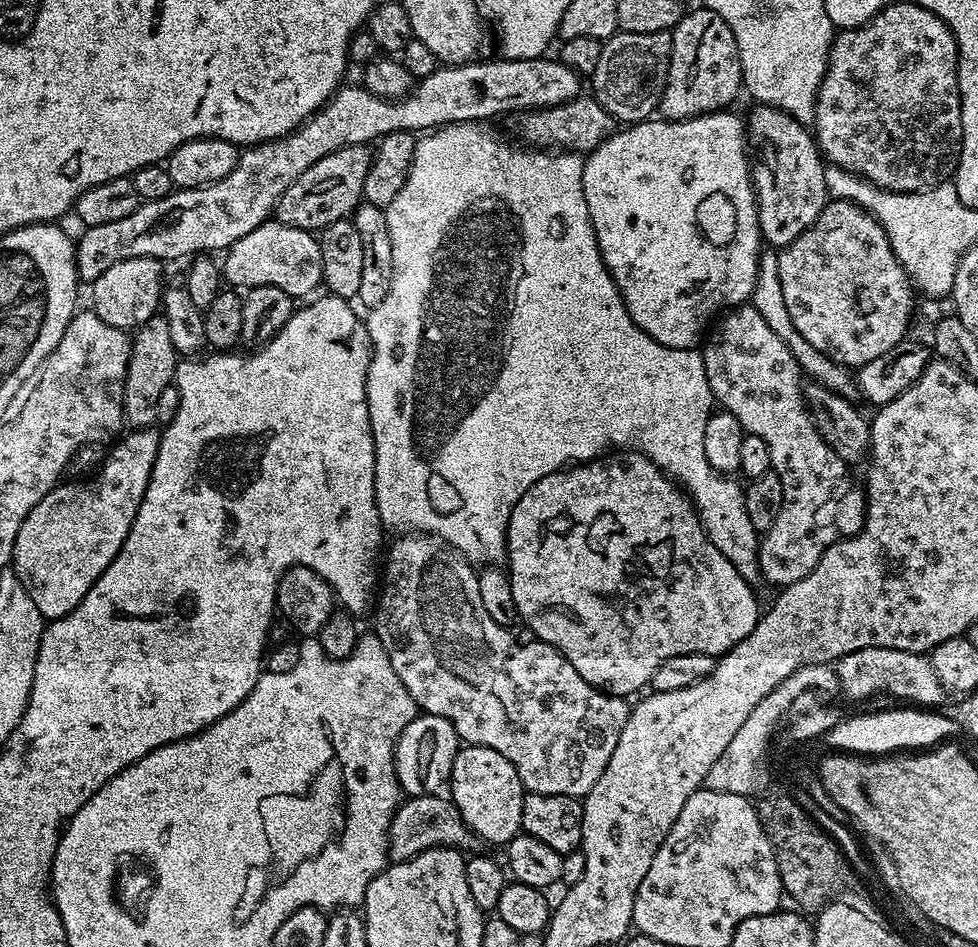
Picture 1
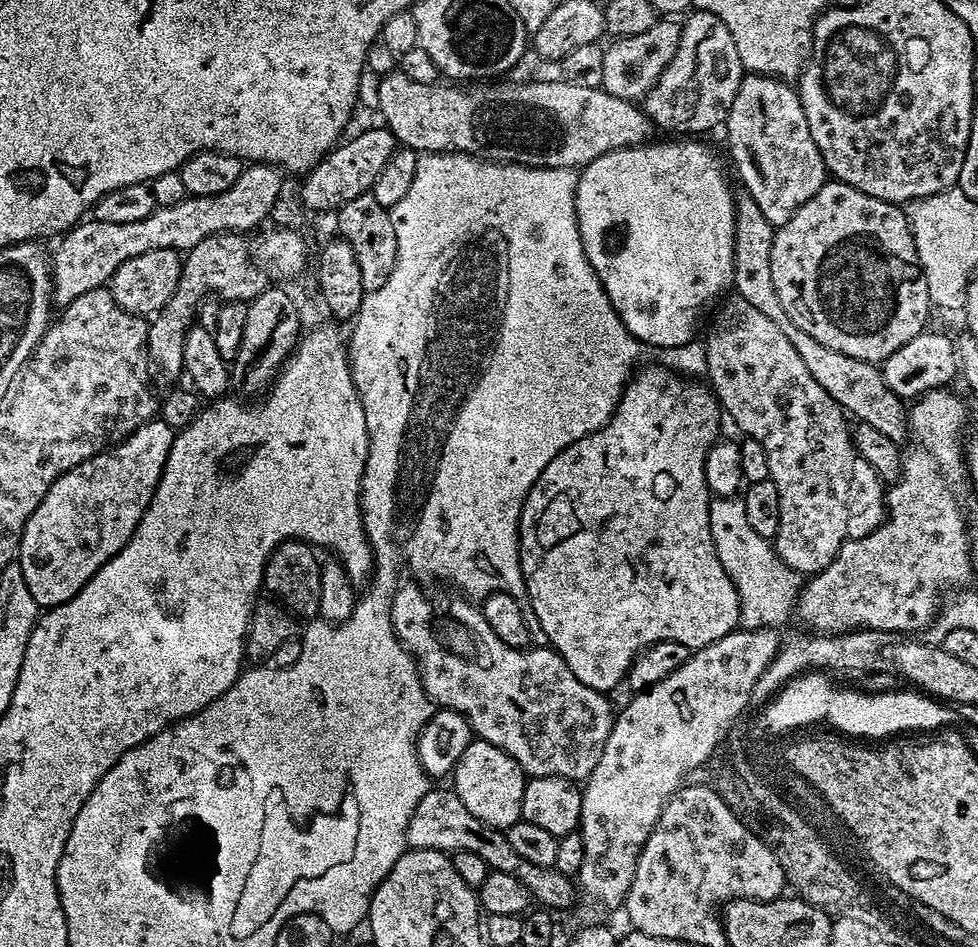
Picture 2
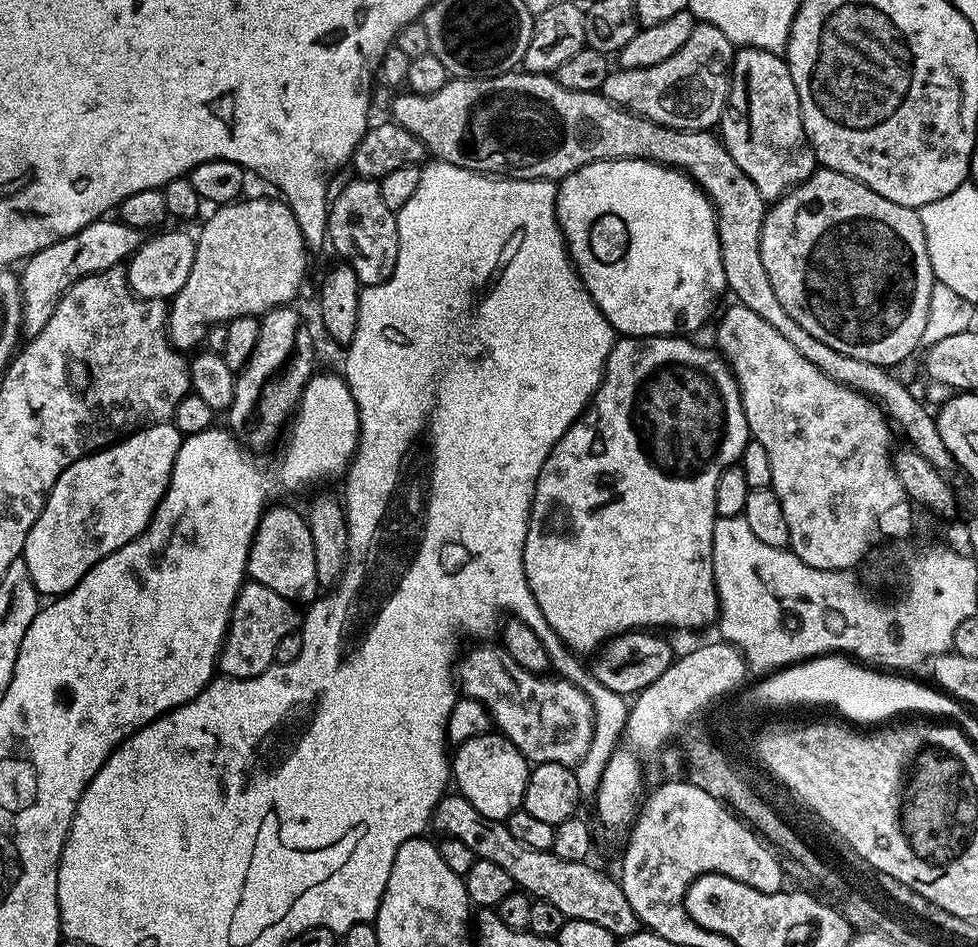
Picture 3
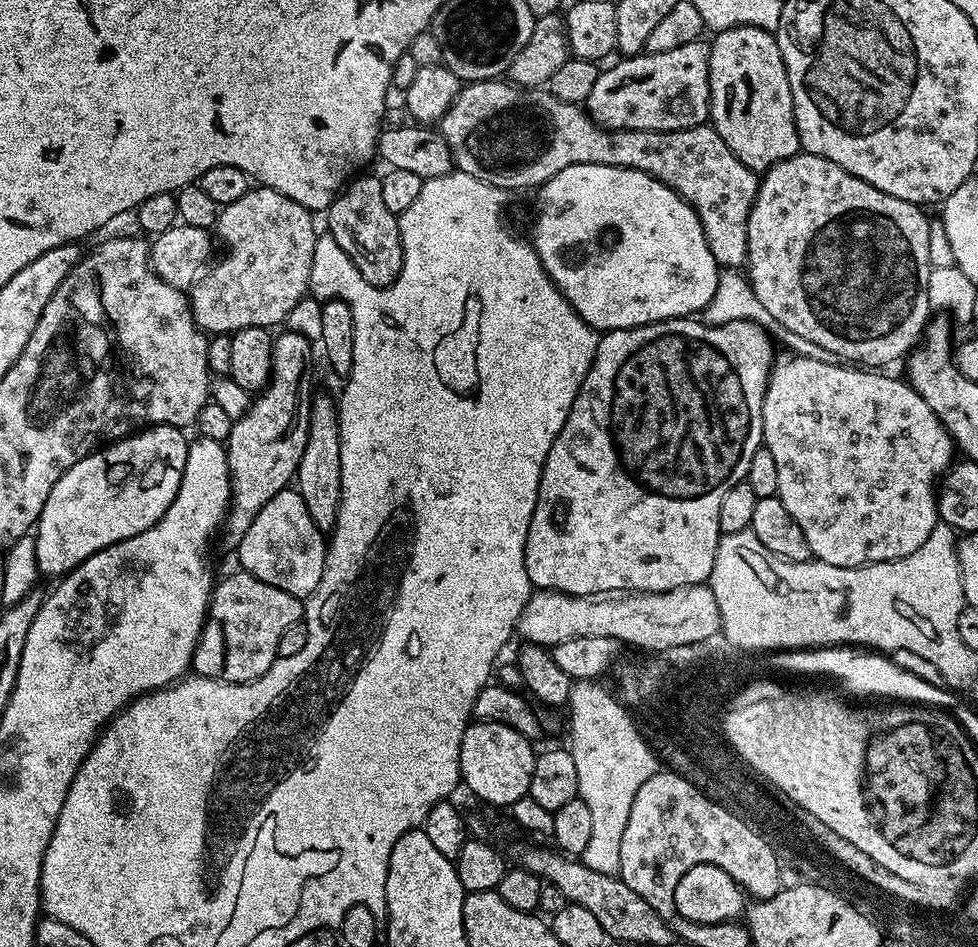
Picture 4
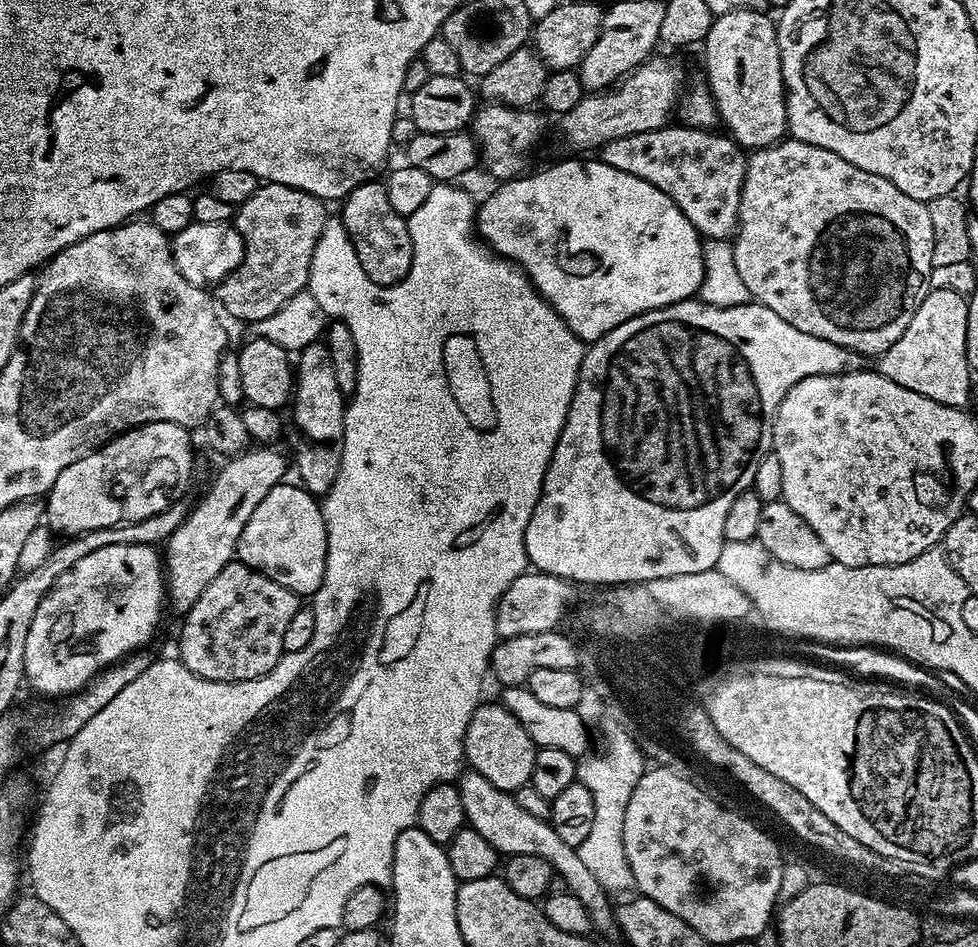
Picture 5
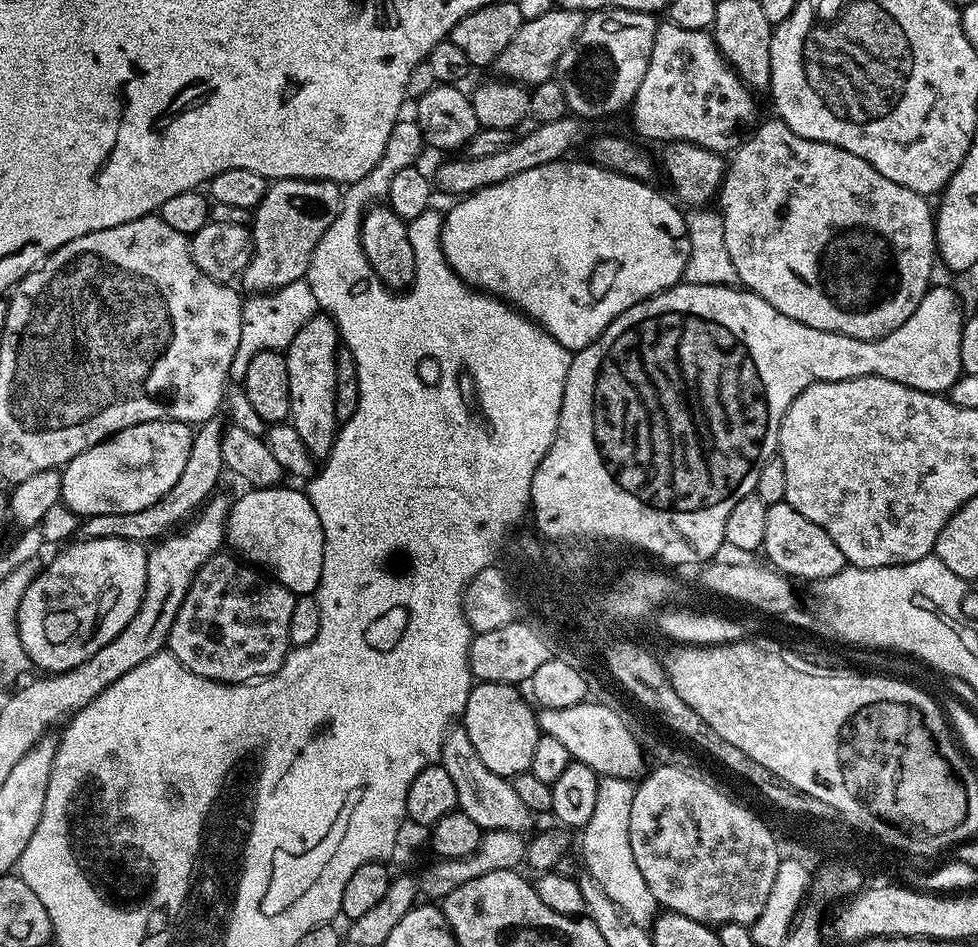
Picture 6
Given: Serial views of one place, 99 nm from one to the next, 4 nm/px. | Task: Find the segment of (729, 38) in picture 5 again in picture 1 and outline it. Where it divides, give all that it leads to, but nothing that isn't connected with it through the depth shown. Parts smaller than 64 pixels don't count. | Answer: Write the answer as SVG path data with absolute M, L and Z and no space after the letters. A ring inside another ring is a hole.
M756 104L753 109L753 112L747 113L746 116L746 139L754 153L754 159L751 161L750 167L752 170L752 188L756 191L756 209L760 215L760 234L765 245L779 250L788 244L793 244L807 228L811 228L813 222L818 218L818 214L822 214L822 210L829 204L830 197L826 186L826 174L824 173L826 160L821 153L820 145L816 143L815 135L805 125L799 124L793 116L777 108L772 108L768 104Z

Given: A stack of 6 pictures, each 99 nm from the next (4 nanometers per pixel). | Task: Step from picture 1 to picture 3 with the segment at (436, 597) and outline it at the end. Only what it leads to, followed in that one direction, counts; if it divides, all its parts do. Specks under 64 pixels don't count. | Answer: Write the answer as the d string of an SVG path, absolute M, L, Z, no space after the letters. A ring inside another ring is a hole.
M492 642L481 643L484 644L481 648L472 648L459 657L459 691L467 699L477 700L486 706L500 735L514 742L514 746L518 746L520 753L528 759L529 765L546 762L558 762L569 766L579 764L582 758L586 758L586 750L590 750L590 742L594 738L594 710L590 706L590 698L586 698L586 694L582 694L582 690L578 690L578 686L574 686L569 680L522 670L522 666L518 666L518 662L514 662L514 658L506 654L503 646L488 643Z

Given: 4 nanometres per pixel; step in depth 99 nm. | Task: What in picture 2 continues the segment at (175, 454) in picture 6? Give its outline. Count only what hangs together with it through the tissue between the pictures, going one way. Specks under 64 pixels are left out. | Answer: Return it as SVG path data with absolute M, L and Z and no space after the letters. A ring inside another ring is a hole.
M150 419L120 444L109 447L99 456L91 456L86 462L74 466L74 470L62 474L54 486L46 490L46 498L38 502L38 510L34 510L26 522L18 553L22 578L26 578L26 590L30 590L37 609L47 610L74 598L74 594L82 590L86 581L128 544L142 514L156 495L164 463L170 454L173 435L174 430L166 426L164 420Z

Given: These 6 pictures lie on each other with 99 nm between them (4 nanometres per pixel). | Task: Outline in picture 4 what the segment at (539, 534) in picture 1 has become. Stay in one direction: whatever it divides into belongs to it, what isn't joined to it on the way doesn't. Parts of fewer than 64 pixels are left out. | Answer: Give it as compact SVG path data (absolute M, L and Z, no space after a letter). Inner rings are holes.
M686 316L659 320L637 328L614 328L600 336L600 345L590 370L574 398L574 406L554 446L550 446L550 454L540 475L538 498L524 547L526 574L533 589L564 592L567 596L597 596L599 592L669 592L707 581L722 539L718 522L722 498L726 498L734 486L747 481L750 462L764 443L762 406L774 363L772 347L773 339L762 325L753 321L708 325L703 319Z

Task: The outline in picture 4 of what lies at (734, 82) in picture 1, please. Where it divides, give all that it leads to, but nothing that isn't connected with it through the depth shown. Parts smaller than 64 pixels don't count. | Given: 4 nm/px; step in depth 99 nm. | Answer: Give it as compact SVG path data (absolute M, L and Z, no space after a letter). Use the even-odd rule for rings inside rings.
M703 39L694 42L686 42L682 46L678 46L674 50L662 50L661 52L645 51L638 56L626 56L617 59L617 64L609 63L607 67L601 71L598 82L594 82L594 87L590 89L590 98L586 105L586 111L590 119L600 125L602 128L610 130L658 130L665 132L666 130L686 130L687 128L696 128L700 124L708 124L712 107L710 106L710 70L708 69L708 49L709 45Z

